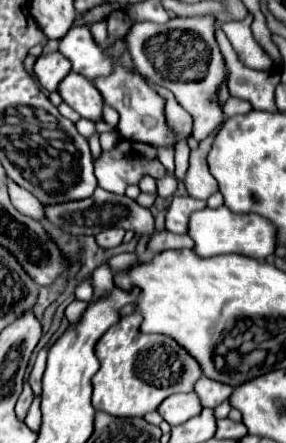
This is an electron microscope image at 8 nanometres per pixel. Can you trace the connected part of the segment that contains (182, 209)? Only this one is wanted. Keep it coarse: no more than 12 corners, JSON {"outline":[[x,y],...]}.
{"outline":[[175,196],[165,214],[165,230],[187,234],[189,216],[207,204]]}

